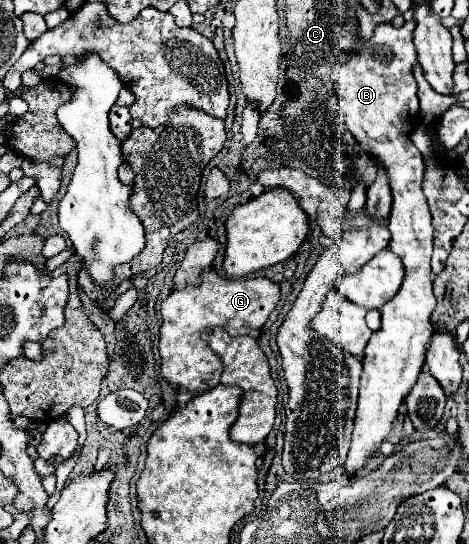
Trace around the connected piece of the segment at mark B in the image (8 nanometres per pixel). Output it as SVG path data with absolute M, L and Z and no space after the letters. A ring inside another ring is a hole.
M408 19L400 29L392 27L390 23L378 25L372 39L368 43L362 43L358 39L358 45L354 49L354 55L346 59L342 65L338 65L332 73L336 93L340 97L340 107L344 115L344 123L348 131L358 139L362 149L372 155L378 163L386 167L386 173L390 177L390 189L392 189L392 211L388 219L388 229L392 233L388 249L398 255L406 267L406 275L400 287L400 293L388 301L382 309L382 325L376 333L372 333L366 349L364 349L364 371L362 371L362 381L360 381L360 399L358 399L358 409L354 417L354 433L352 433L352 443L348 457L344 461L346 471L356 471L366 465L366 459L378 449L380 441L388 435L392 429L392 423L396 421L398 409L404 401L404 397L410 393L410 389L416 385L418 375L424 365L424 355L430 345L430 339L434 335L434 327L430 323L430 315L434 309L434 293L432 293L432 269L430 269L430 257L432 257L432 225L430 225L430 211L428 211L428 201L422 193L422 179L424 179L424 161L420 151L412 145L410 141L410 131L414 129L416 123L416 113L418 113L418 85L414 79L414 65L418 63L416 49L412 47L412 29L414 21ZM382 49L388 49L390 53L382 53Z

